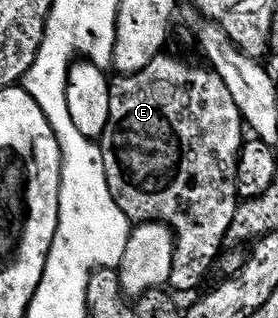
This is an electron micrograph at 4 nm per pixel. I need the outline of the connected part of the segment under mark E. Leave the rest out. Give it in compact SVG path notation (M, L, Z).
M164 53L158 55L141 73L132 75L119 75L111 83L109 93L109 125L105 125L105 133L101 140L103 156L105 157L105 177L109 181L109 189L113 193L113 201L117 201L119 208L129 217L137 217L139 223L163 223L175 233L175 256L169 284L172 292L195 291L207 279L207 274L216 266L220 251L227 243L229 225L233 225L233 217L240 214L241 200L237 193L237 165L239 164L239 151L245 142L245 124L241 113L237 109L237 101L225 89L225 81L210 66L198 67L195 63L186 63L175 55Z

